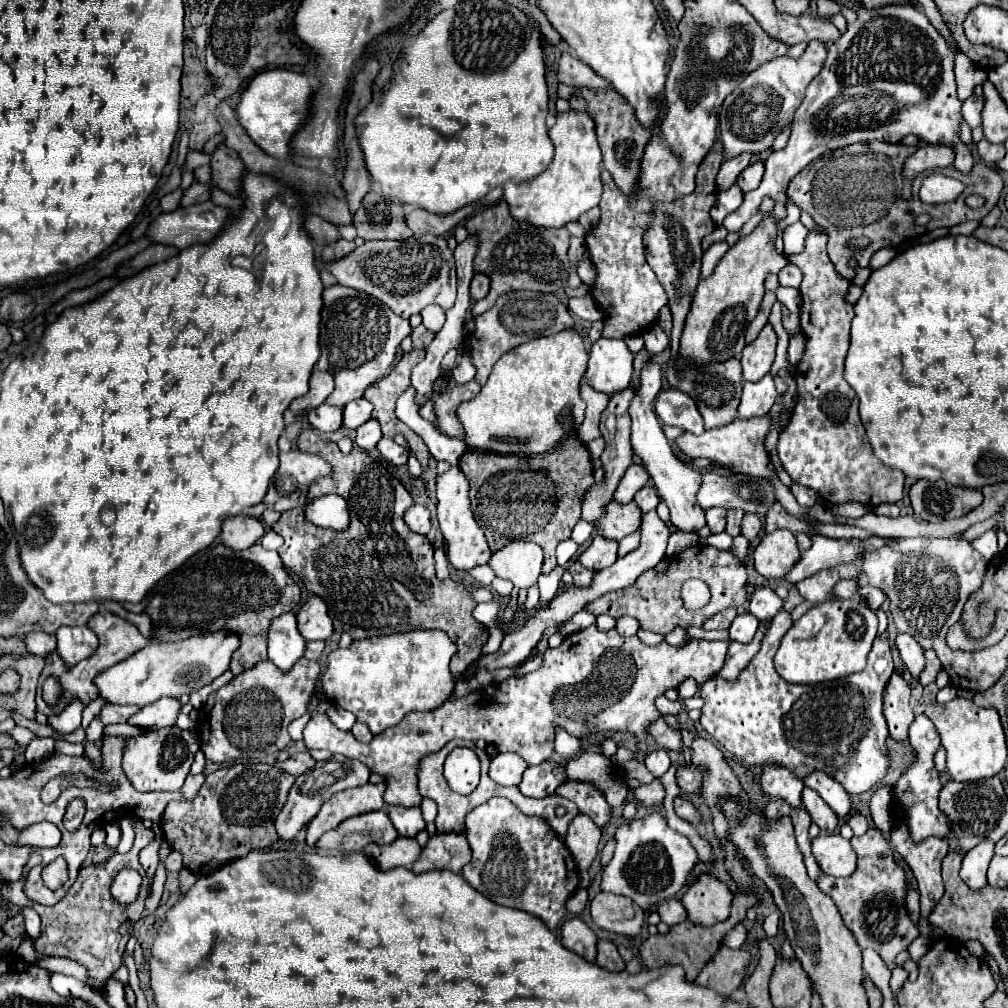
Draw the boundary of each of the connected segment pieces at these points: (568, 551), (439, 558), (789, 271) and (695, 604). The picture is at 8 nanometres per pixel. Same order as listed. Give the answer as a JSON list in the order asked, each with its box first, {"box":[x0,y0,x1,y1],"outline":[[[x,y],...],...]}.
[{"box":[556,538,579,566],"outline":[[[570,538],[559,543],[556,548],[557,564],[565,566],[568,561],[575,555],[579,545],[572,541]]]},{"box":[434,549,450,579],"outline":[[[438,549],[434,553],[434,561],[436,561],[436,577],[438,579],[446,579],[450,575],[450,571],[448,571],[448,559],[446,559],[442,549]]]},{"box":[778,265,802,287],"outline":[[[786,265],[780,273],[778,273],[778,279],[780,279],[780,285],[786,285],[786,287],[800,287],[802,283],[802,273],[796,265]]]},{"box":[682,579,710,609],"outline":[[[692,579],[692,581],[684,583],[684,587],[682,587],[682,599],[684,599],[686,609],[700,609],[700,607],[704,607],[708,603],[710,591],[708,591],[708,587],[706,587],[704,581]]]}]

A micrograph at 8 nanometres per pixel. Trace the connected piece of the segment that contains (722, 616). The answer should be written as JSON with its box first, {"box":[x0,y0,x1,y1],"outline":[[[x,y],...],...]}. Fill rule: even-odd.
{"box":[704,607,738,629],"outline":[[[728,607],[728,609],[716,613],[714,617],[710,617],[710,619],[704,623],[704,629],[728,629],[730,623],[732,623],[732,619],[734,619],[736,615],[738,615],[736,607]]]}

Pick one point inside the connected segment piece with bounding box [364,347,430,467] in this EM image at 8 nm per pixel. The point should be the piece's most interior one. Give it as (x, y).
(383, 395)

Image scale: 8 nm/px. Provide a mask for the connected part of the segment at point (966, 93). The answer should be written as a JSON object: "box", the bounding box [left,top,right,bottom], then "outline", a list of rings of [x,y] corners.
{"box":[956,53,986,101],"outline":[[[956,53],[956,83],[958,83],[958,99],[966,101],[974,93],[974,87],[980,81],[986,81],[986,71],[982,71],[974,61],[970,61],[964,53]]]}

